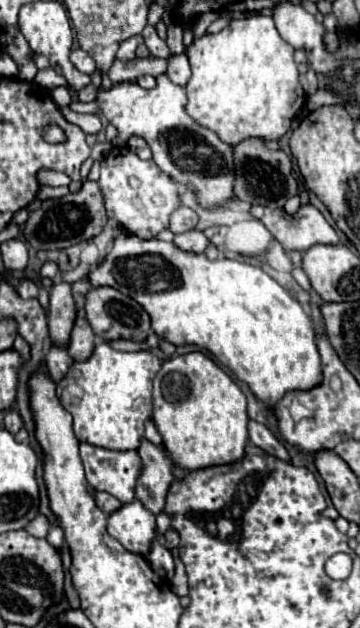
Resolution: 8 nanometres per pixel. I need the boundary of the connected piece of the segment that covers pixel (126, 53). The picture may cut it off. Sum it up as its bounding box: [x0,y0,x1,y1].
[116,36,138,62]

